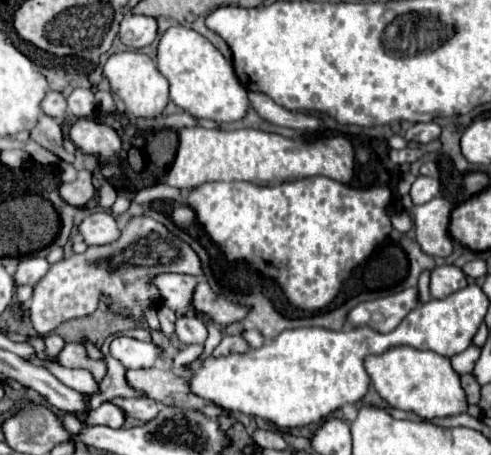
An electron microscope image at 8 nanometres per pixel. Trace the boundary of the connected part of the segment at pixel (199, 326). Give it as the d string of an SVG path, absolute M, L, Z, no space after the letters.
M182 315L176 319L176 337L182 345L190 345L190 343L202 345L206 341L206 335L208 331L202 319L188 317L188 315Z

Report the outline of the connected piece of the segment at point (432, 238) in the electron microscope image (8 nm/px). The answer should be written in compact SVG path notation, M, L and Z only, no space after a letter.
M434 197L424 205L412 205L416 241L432 257L448 257L452 253L452 239L448 235L452 205L444 197Z

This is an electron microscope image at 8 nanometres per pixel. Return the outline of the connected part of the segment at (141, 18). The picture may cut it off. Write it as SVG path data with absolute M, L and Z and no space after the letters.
M126 15L120 23L120 41L126 47L132 49L140 49L150 45L156 39L156 19L154 17L146 17L146 15Z

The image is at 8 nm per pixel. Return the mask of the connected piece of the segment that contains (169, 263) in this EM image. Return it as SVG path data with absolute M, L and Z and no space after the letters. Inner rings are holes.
M132 217L118 241L102 247L88 247L88 251L82 255L72 255L60 263L54 263L50 271L34 285L28 315L34 329L40 333L40 337L44 337L64 321L92 315L102 293L112 303L114 311L132 313L134 317L144 319L144 307L154 307L160 299L158 291L150 287L150 279L162 271L202 275L200 259L188 243L166 231L166 227L152 217ZM130 247L134 247L134 257L130 255L128 261L134 263L122 263L126 261L124 253ZM114 261L120 263L114 265Z

